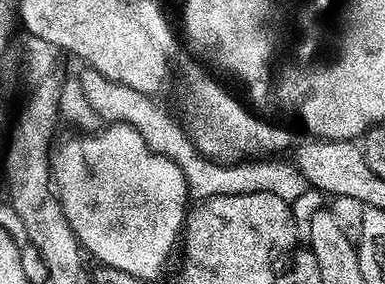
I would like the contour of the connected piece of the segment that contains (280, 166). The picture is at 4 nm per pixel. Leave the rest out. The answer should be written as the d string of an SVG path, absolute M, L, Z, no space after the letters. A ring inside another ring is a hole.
M84 70L81 80L87 99L93 112L100 120L108 124L132 125L145 139L151 153L165 155L181 168L186 177L188 198L194 202L215 198L217 195L271 194L284 199L287 204L294 204L308 190L308 183L298 168L290 162L277 159L273 161L247 161L224 163L211 161L201 156L188 136L187 130L155 101L150 94L134 91L131 87L118 84L115 80L106 79L95 70ZM279 161L279 162L277 162Z

